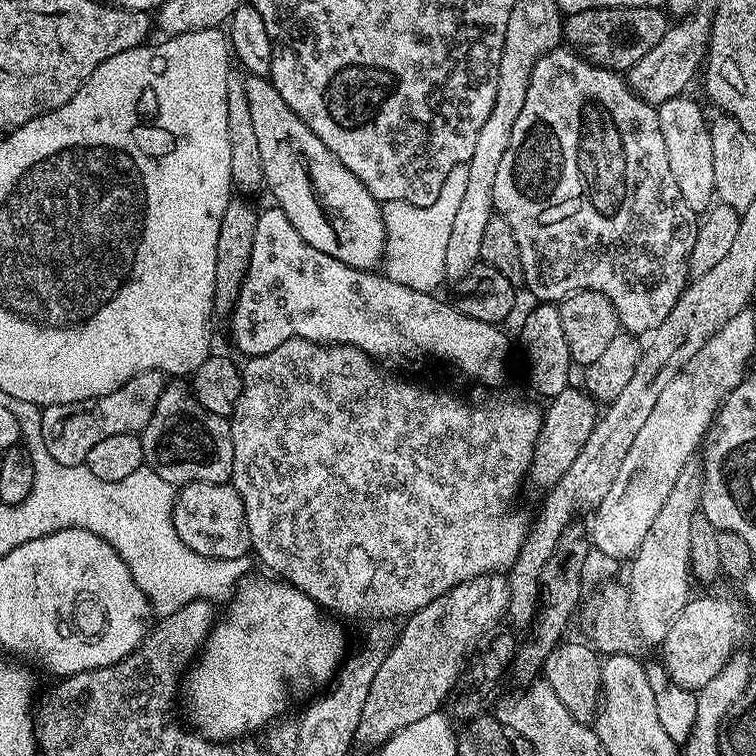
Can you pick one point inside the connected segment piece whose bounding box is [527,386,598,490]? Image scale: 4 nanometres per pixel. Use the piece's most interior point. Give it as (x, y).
(565, 425)

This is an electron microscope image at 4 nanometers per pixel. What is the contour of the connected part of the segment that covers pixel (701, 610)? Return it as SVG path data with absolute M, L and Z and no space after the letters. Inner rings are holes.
M700 596L692 598L684 609L678 614L675 622L670 626L669 633L662 645L664 660L662 667L668 671L668 676L678 686L689 688L692 692L699 692L722 670L724 663L737 651L736 644L744 636L744 612L732 600L719 600L716 596Z

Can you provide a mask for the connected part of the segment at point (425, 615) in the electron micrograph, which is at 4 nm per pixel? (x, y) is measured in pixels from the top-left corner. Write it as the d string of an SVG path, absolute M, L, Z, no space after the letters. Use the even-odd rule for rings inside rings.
M489 574L454 586L449 592L442 594L442 598L434 598L430 606L422 606L422 610L407 617L403 621L404 629L402 627L399 629L398 639L386 654L382 666L378 666L374 682L370 682L366 706L362 706L362 718L358 722L355 743L365 744L369 750L375 750L406 726L441 711L446 701L453 695L456 681L460 679L474 645L485 634L491 633L500 619L505 619L507 611L508 581L503 575Z

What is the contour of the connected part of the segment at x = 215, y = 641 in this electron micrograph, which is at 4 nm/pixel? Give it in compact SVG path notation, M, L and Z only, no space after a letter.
M248 578L237 587L231 600L227 601L228 617L217 619L212 626L212 631L208 634L208 639L204 641L203 648L198 653L198 659L187 669L186 684L188 680L188 712L192 715L191 727L199 732L201 736L208 740L218 740L227 742L237 738L247 737L249 734L259 733L268 727L269 724L281 719L288 708L288 695L291 692L308 692L311 688L316 688L319 684L327 685L340 670L340 665L346 659L344 652L344 632L322 611L319 604L316 604L302 590L298 590L287 580L279 578L268 578L272 580L252 580Z

